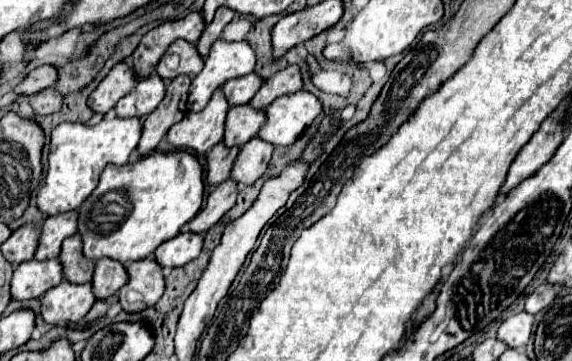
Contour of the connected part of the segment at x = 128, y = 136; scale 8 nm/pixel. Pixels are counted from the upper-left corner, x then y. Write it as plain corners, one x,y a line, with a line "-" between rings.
102,119
98,125
88,127
82,123
60,123
50,137
48,169
44,185
38,191
38,211
46,217
74,211
98,185
98,177
106,165
124,165
136,149
142,135
140,119

